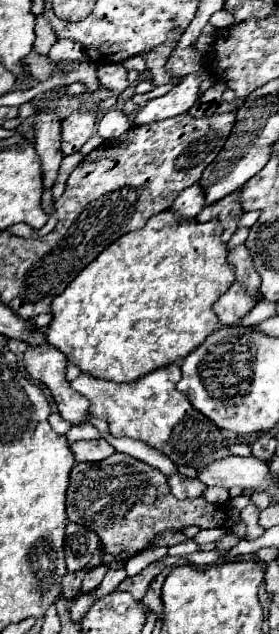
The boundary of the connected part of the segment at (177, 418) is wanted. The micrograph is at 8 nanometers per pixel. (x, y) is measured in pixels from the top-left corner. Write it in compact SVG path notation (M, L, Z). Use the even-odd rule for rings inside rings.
M177 364L163 366L143 380L131 384L113 384L109 380L95 378L91 374L81 372L73 382L71 388L79 394L87 396L93 404L93 416L105 420L109 424L109 432L113 436L129 436L135 440L145 442L151 448L157 448L175 464L185 464L193 468L201 468L211 464L219 456L227 456L227 444L221 436L221 430L215 424L201 416L189 400L175 390L175 384L181 378L181 370Z

